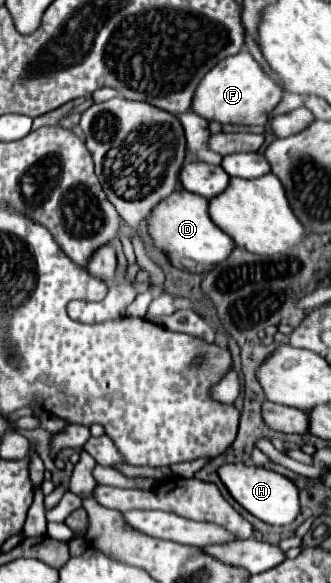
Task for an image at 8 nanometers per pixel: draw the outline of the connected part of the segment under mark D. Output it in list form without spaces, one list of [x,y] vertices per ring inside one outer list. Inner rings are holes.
[[[189,191],[171,193],[169,199],[161,201],[161,205],[153,209],[147,221],[155,247],[165,251],[177,269],[185,269],[191,273],[207,273],[217,263],[225,261],[235,249],[235,241],[211,221],[209,203]]]

